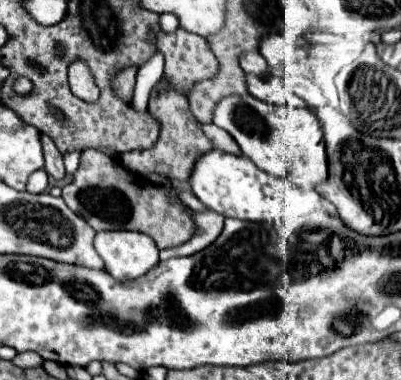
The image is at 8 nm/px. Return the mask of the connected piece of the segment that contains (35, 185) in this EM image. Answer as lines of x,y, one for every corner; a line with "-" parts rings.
37,170
27,180
27,192
39,194
39,192
45,192
45,190
47,190
47,172
45,170

